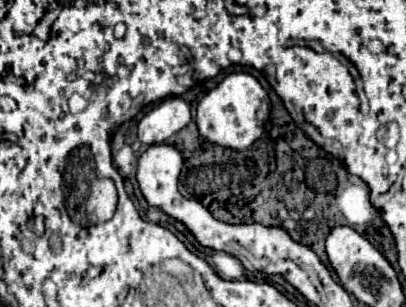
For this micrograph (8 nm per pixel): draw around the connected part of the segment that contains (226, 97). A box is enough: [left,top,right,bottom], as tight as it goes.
[196,73,266,149]

